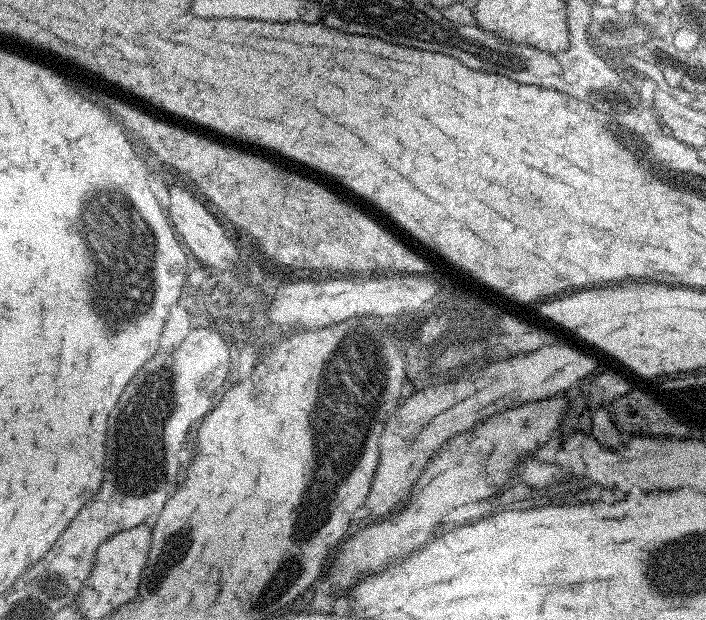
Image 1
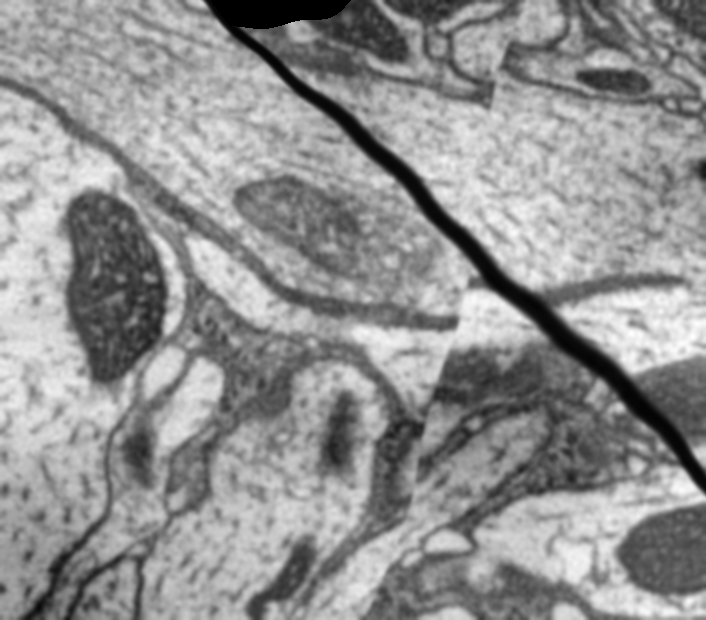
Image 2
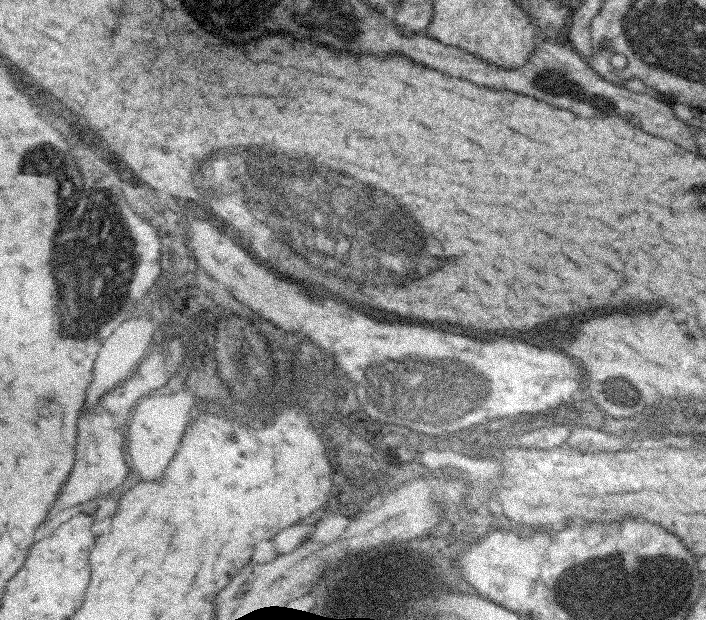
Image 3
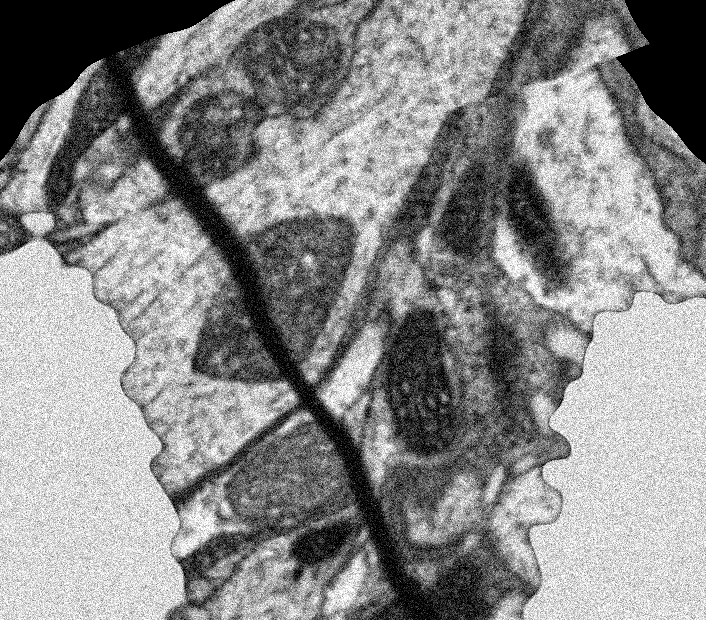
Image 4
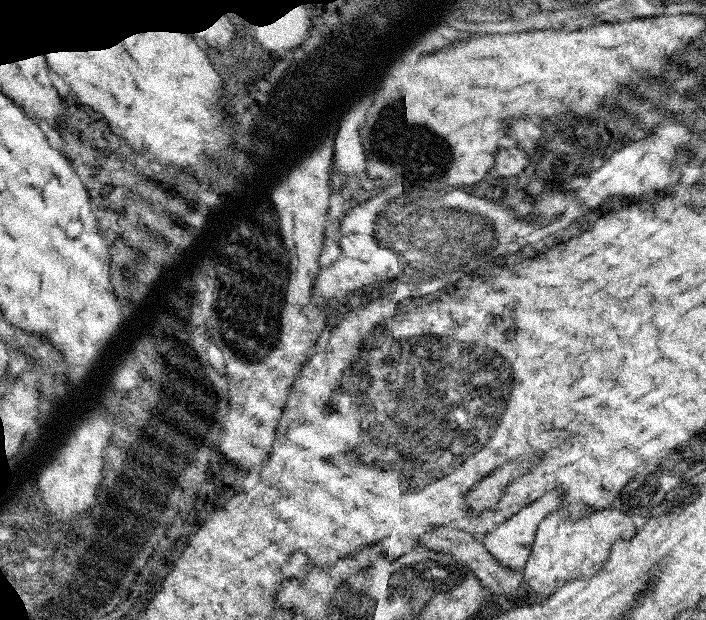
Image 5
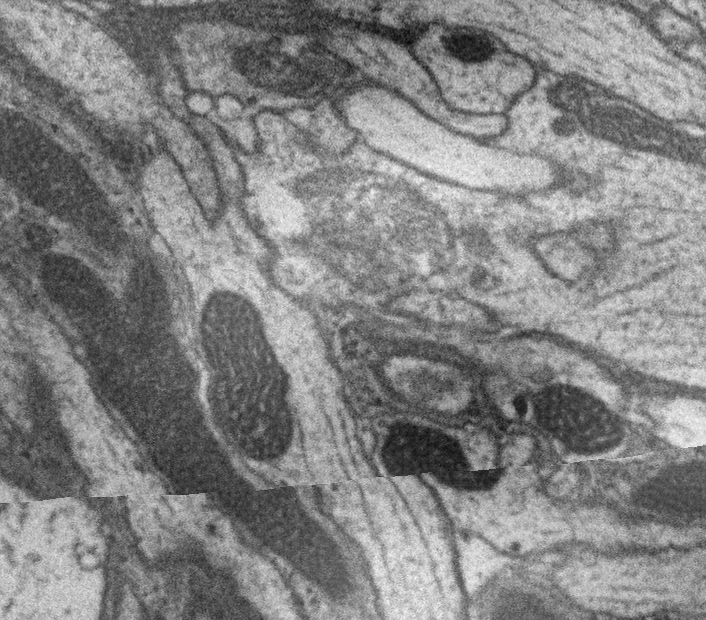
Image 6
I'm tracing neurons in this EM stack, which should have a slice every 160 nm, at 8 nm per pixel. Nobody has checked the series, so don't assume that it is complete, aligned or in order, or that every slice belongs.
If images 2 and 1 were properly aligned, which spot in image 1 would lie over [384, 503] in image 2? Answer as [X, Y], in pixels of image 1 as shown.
[385, 484]

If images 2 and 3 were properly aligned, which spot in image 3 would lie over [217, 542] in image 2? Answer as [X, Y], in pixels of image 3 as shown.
[182, 499]

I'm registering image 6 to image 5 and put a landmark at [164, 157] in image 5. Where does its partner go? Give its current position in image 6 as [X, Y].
[201, 557]

